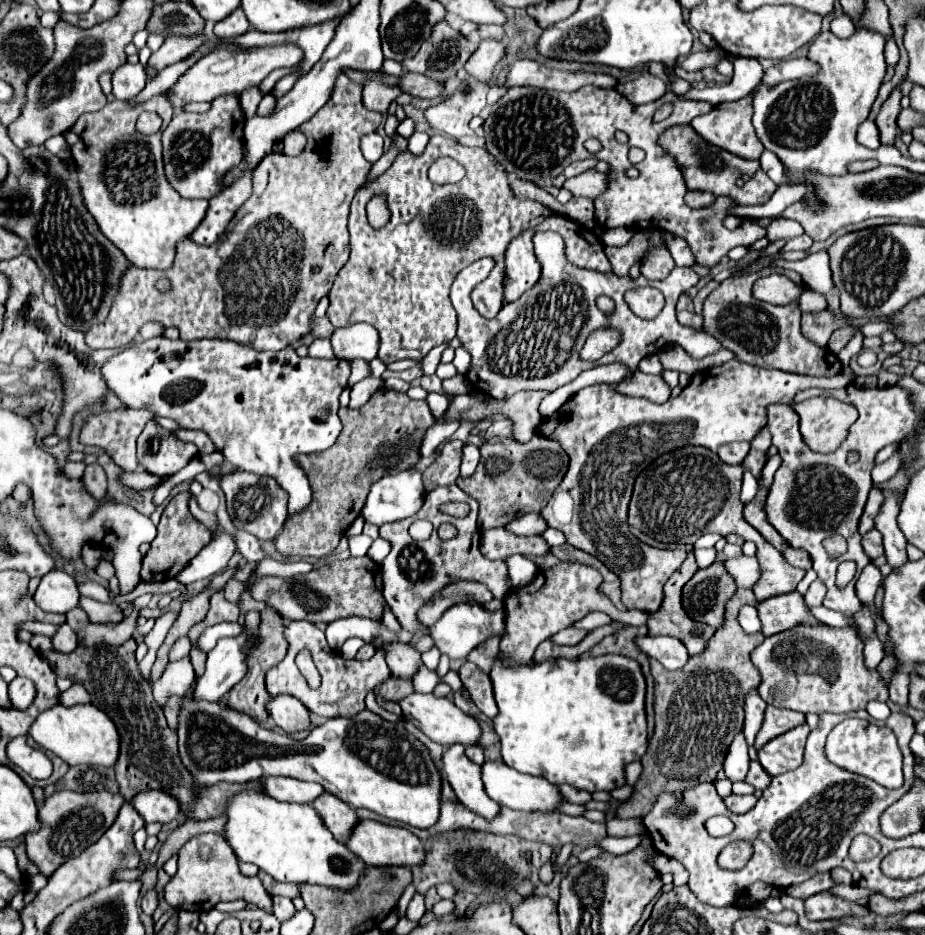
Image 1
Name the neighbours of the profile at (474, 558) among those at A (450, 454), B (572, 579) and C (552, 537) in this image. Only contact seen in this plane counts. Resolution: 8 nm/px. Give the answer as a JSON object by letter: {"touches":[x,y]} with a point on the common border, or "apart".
{"A":{"touches":[441,485]},"B":{"touches":[506,595]},"C":"apart"}

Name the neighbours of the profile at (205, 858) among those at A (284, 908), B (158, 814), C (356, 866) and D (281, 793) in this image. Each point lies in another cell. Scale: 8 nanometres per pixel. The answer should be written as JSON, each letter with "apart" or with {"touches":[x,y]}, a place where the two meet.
{"A":{"touches":[272,904]},"B":"apart","C":{"touches":[231,847]},"D":"apart"}

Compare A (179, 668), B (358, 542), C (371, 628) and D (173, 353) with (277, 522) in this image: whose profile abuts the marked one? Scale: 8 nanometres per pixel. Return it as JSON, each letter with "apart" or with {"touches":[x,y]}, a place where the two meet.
{"A":"apart","B":"apart","C":"apart","D":{"touches":[275,481]}}

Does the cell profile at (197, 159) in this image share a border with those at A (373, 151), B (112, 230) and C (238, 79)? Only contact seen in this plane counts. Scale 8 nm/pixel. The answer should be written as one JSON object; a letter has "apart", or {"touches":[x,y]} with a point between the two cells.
{"A":"apart","B":{"touches":[163,166]},"C":{"touches":[225,95]}}

